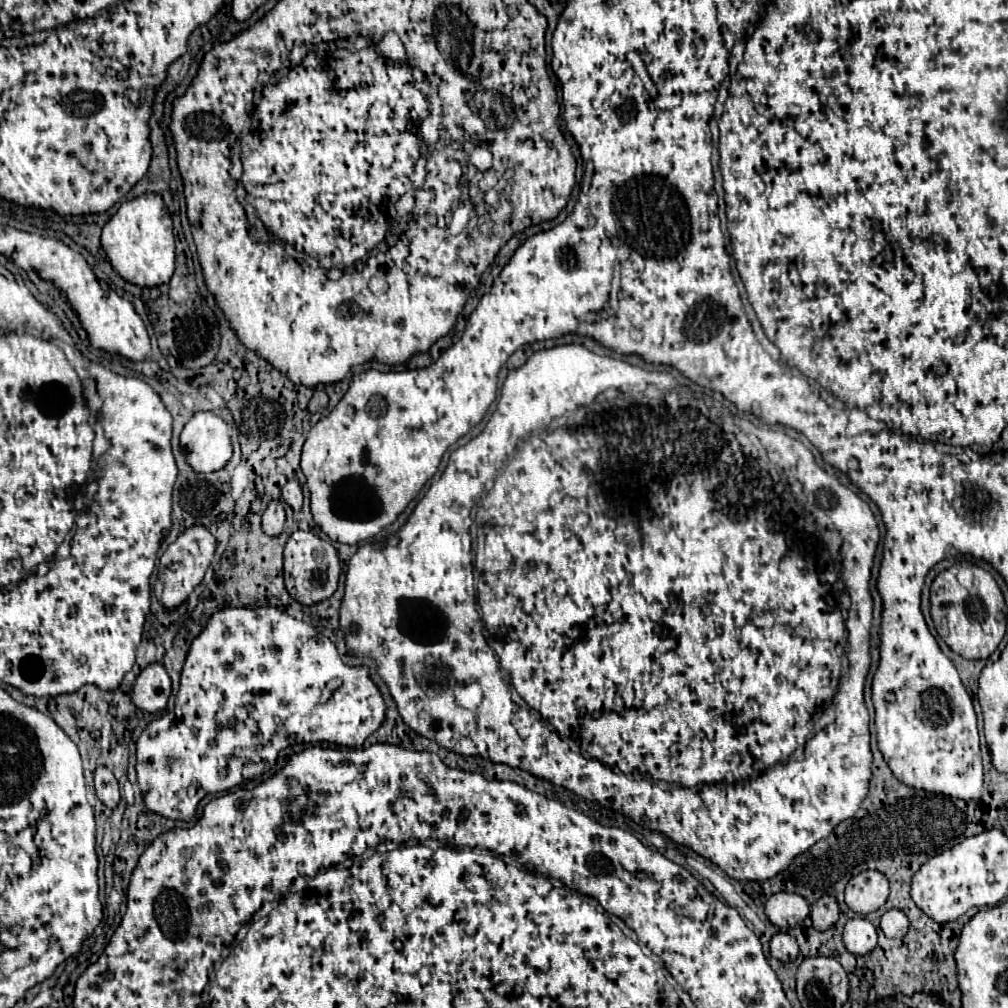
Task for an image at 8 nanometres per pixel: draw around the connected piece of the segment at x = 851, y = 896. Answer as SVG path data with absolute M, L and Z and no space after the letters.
M863 871L855 875L845 887L845 903L851 911L867 915L877 911L889 895L889 883L879 871Z

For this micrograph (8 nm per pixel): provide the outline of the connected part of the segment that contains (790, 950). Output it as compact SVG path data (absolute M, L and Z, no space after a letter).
M785 931L777 933L777 935L771 939L769 947L771 947L771 957L775 957L775 959L779 959L779 961L783 961L783 963L795 961L797 955L799 955L799 945L797 945L797 941L795 941L789 933L785 933Z

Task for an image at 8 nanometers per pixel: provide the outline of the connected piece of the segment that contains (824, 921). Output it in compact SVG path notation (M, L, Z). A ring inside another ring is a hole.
M825 895L817 903L813 903L811 921L817 931L827 931L829 927L833 927L837 923L837 919L839 919L839 907L837 907L835 897Z

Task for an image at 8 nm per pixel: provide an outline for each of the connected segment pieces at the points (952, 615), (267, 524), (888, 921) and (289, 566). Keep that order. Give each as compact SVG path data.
M975 565L973 575L973 585L965 589L955 579L955 567L939 573L931 583L931 617L937 631L941 631L941 619L947 619L947 631L943 631L943 641L951 647L951 651L965 659L987 659L987 655L991 655L999 647L1005 635L1007 607L991 573Z
M271 501L263 513L263 531L269 537L277 537L283 533L283 525L285 525L285 509L281 501Z
M891 909L881 917L881 931L885 933L885 937L893 937L893 939L905 937L907 927L909 927L909 919L899 909Z
M295 531L289 537L283 555L285 555L285 561L283 561L285 587L295 601L309 607L309 605L315 605L319 601L329 599L335 593L337 581L341 575L341 565L339 565L337 551L331 543L319 539L311 531Z

